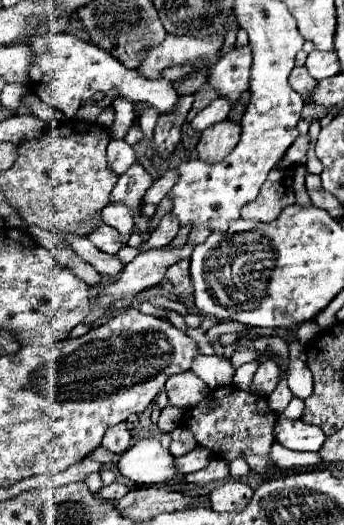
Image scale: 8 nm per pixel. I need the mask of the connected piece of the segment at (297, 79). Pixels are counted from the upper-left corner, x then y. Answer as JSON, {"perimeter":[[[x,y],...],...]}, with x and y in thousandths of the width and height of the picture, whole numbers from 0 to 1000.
{"perimeter":[[[858,128],[852,135],[846,135],[846,147],[840,147],[840,162],[881,185],[881,192],[898,200],[898,196],[910,196],[898,185],[904,185],[904,177],[910,177],[910,170],[916,170],[916,162],[922,162],[922,154],[904,147],[904,143],[892,143],[892,135],[887,135],[887,128]]]}

